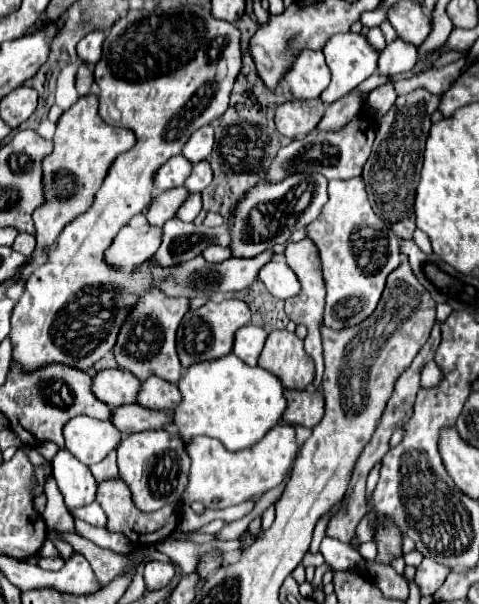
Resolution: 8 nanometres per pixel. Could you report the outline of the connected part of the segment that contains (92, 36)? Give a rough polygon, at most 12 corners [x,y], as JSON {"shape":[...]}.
{"shape":[[104,31],[88,33],[78,43],[78,57],[94,65],[102,55]]}

